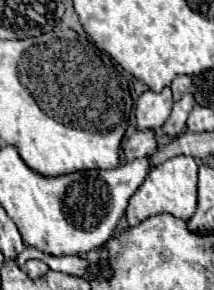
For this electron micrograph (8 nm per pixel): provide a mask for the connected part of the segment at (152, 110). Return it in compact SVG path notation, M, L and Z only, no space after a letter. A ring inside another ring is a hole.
M165 87L161 93L153 93L153 91L145 91L135 105L135 121L137 121L137 129L139 131L147 131L147 129L159 129L169 113L171 113L171 89Z

